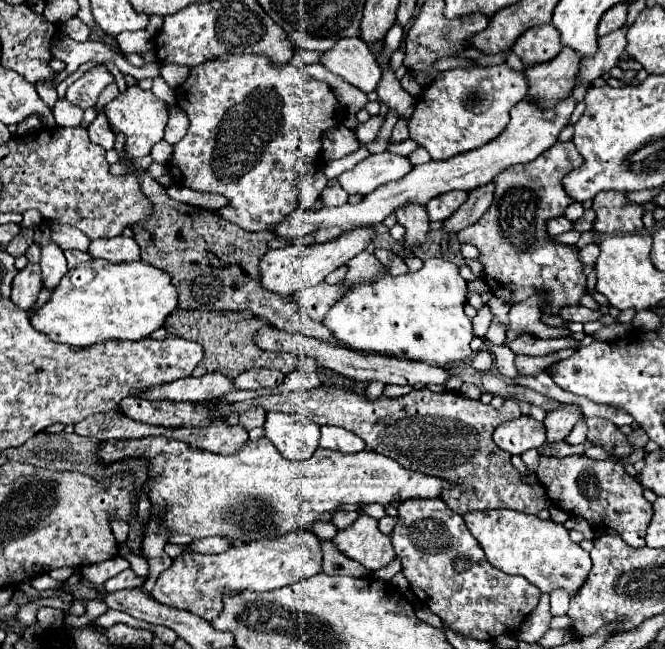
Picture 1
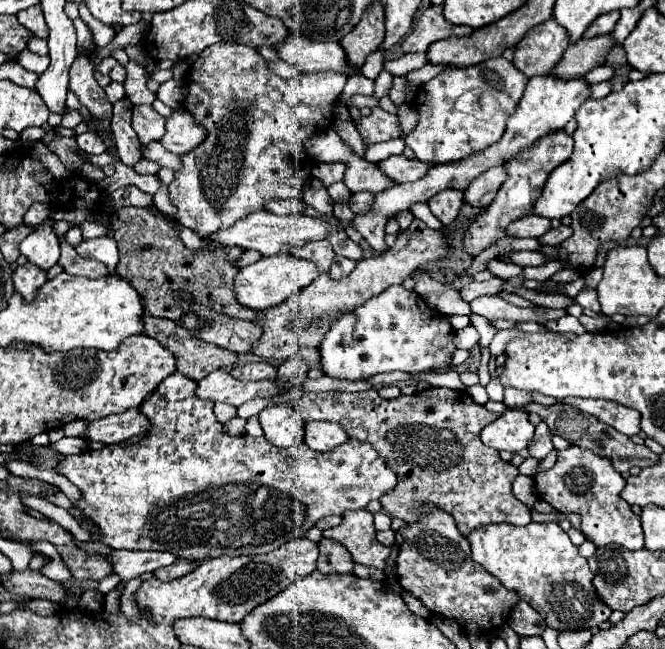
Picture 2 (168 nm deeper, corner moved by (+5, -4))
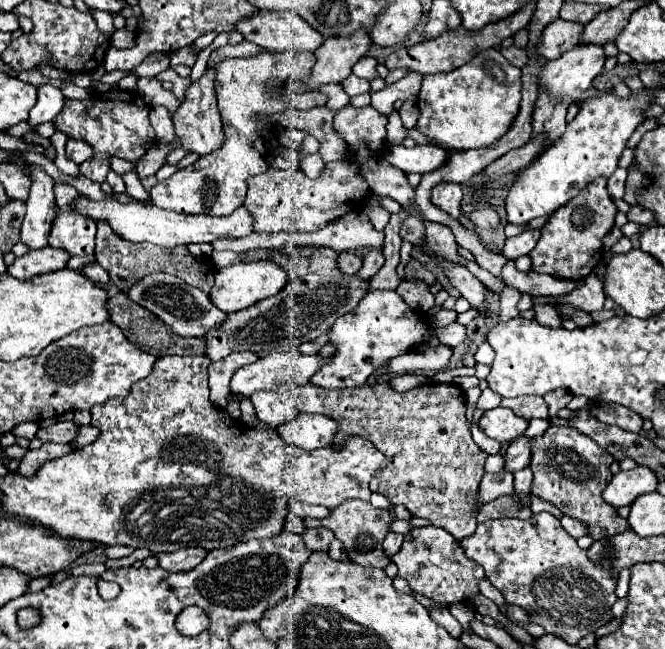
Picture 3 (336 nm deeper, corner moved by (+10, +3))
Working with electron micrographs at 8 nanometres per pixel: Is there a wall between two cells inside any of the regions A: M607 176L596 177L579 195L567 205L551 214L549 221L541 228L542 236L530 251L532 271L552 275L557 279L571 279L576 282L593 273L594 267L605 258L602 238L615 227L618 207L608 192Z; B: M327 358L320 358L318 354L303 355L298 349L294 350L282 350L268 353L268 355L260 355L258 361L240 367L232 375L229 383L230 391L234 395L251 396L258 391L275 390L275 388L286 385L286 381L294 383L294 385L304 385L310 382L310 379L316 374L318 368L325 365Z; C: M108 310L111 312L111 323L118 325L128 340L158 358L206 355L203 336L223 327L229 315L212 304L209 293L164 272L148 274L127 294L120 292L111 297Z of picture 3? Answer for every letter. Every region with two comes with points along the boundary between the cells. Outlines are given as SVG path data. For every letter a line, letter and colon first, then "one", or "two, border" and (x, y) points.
A: one
B: one
C: two, border (127, 293), (132, 300), (150, 310), (179, 336), (202, 338)

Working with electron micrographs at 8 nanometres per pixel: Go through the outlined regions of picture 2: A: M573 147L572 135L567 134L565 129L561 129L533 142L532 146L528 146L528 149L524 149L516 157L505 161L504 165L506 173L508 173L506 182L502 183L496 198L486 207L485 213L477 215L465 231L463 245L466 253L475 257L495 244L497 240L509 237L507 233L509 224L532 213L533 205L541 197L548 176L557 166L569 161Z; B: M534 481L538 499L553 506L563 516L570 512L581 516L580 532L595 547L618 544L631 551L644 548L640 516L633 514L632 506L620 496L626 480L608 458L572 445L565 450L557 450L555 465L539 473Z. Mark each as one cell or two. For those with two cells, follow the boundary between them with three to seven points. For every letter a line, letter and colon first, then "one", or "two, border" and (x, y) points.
A: one
B: one

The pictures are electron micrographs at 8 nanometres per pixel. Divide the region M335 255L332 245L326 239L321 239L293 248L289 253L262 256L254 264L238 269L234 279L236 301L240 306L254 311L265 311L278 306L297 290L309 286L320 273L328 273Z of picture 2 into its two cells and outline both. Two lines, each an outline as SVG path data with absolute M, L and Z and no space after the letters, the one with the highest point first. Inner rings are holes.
M321 239L316 242L308 242L304 246L289 250L298 260L313 262L317 265L319 273L328 273L335 258L332 245L326 240Z
M290 253L276 256L262 256L254 264L238 269L234 279L235 298L240 306L254 311L265 311L272 306L278 306L299 289L309 286L319 277L317 265L313 262L298 260Z

